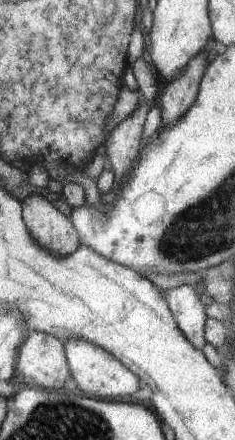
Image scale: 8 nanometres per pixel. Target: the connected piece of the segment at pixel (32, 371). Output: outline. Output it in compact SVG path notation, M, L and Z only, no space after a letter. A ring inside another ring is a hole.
M29 332L19 349L16 369L29 383L46 389L64 389L70 377L63 341L46 333Z

